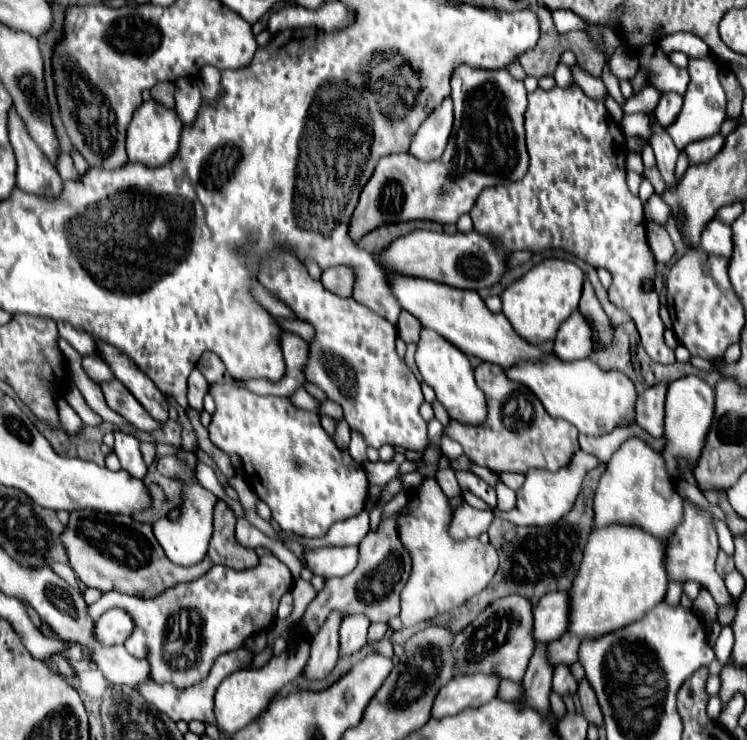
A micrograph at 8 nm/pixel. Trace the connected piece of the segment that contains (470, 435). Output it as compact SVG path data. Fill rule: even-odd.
M481 362L475 368L475 380L487 398L487 418L475 426L451 422L445 428L445 434L463 446L465 456L471 462L485 466L495 474L501 472L525 474L531 468L557 472L579 450L577 428L565 420L547 416L537 396L527 386L507 380L503 368L491 362Z

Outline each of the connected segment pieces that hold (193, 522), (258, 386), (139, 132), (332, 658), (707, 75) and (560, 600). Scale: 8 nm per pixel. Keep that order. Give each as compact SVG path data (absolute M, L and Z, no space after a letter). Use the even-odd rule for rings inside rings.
M175 454L171 456L163 456L159 458L159 472L163 476L175 478L183 482L181 488L181 504L179 504L179 518L171 520L171 518L161 518L159 522L153 524L153 532L157 542L161 544L161 548L165 550L165 556L177 564L177 566L195 566L203 560L203 556L207 554L207 546L209 546L209 538L213 532L213 508L217 504L217 498L205 490L197 478L195 472L189 470L189 466L185 462L181 462Z
M282 332L280 345L285 362L287 362L287 374L279 384L271 384L267 380L245 380L247 390L261 394L261 396L291 396L297 388L305 384L303 366L307 362L307 342L298 335L290 332Z
M147 100L139 106L139 110L133 114L133 120L127 128L127 158L129 162L143 164L149 168L165 166L175 158L175 152L179 152L179 138L181 138L183 124L175 110L165 108L163 104L155 100Z
M335 610L311 640L311 658L303 674L311 680L325 678L339 658L339 628L345 614Z
M691 58L689 60L689 74L691 74L691 84L685 94L685 104L679 114L679 118L667 128L671 134L675 146L683 150L687 144L695 140L703 140L715 132L719 132L719 126L725 122L725 92L719 84L717 78L717 62L713 58Z
M549 592L535 606L535 630L533 636L537 642L559 640L567 632L569 624L569 594L567 592Z

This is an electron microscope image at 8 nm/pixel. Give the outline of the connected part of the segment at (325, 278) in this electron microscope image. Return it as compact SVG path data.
M335 266L335 268L327 268L321 276L321 282L327 290L331 290L333 294L339 296L347 296L351 294L353 288L353 270L349 270L347 266Z

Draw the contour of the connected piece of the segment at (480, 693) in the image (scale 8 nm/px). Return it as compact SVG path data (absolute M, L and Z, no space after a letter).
M471 674L455 676L447 686L439 690L433 704L433 718L451 716L463 712L465 708L479 708L497 696L501 678L491 674Z

